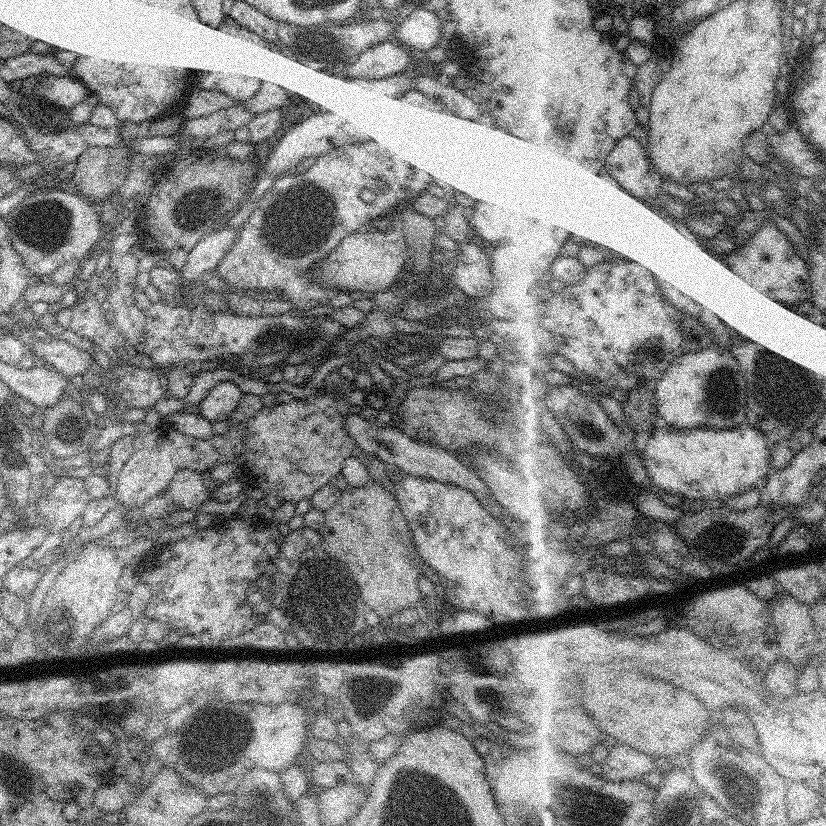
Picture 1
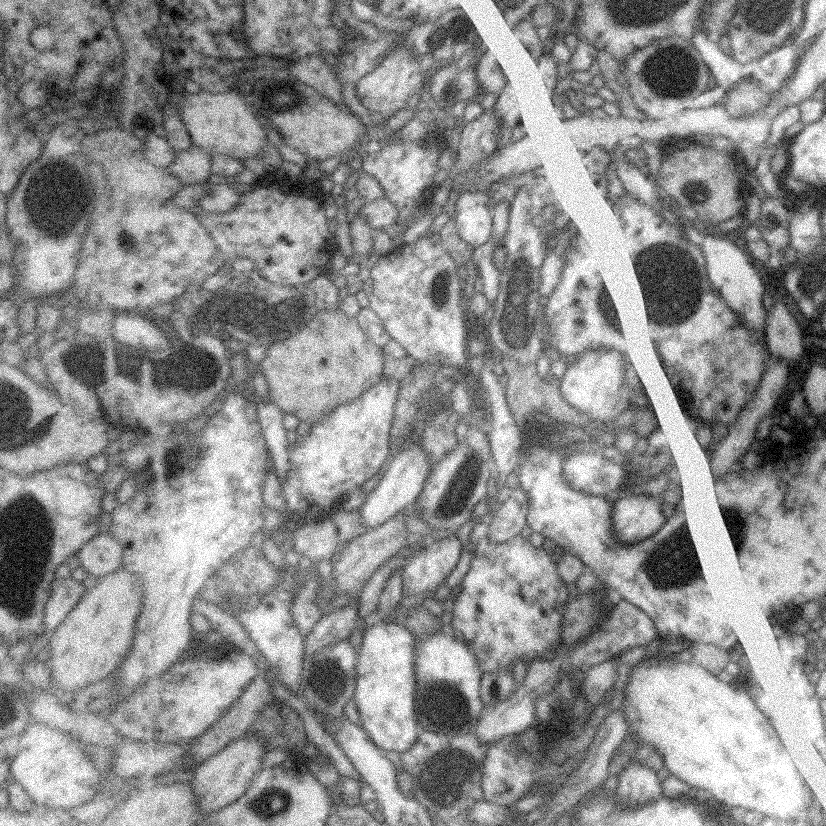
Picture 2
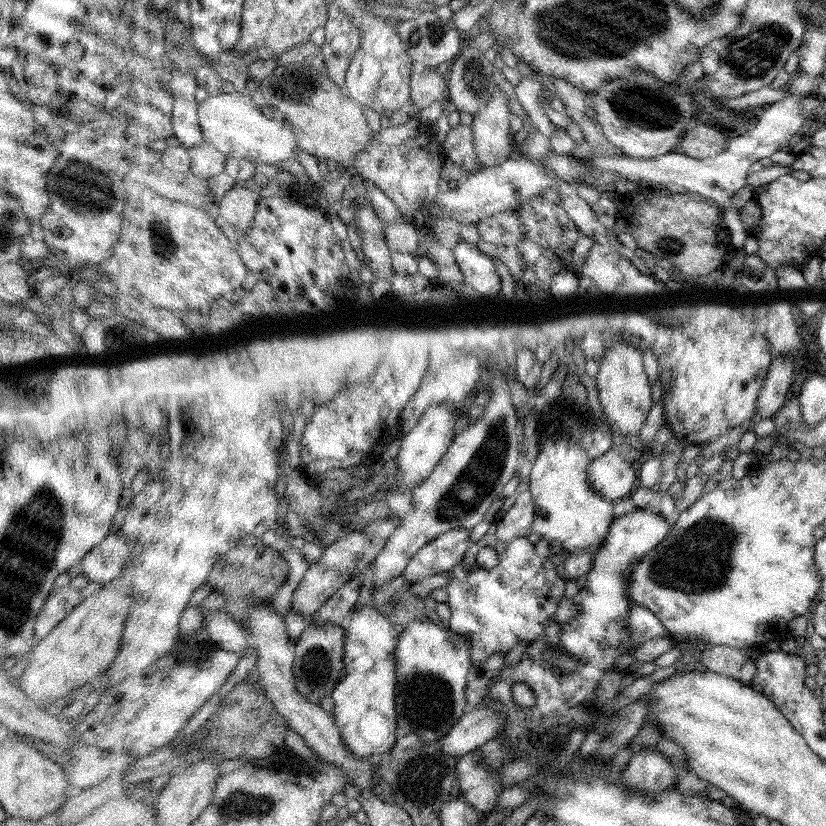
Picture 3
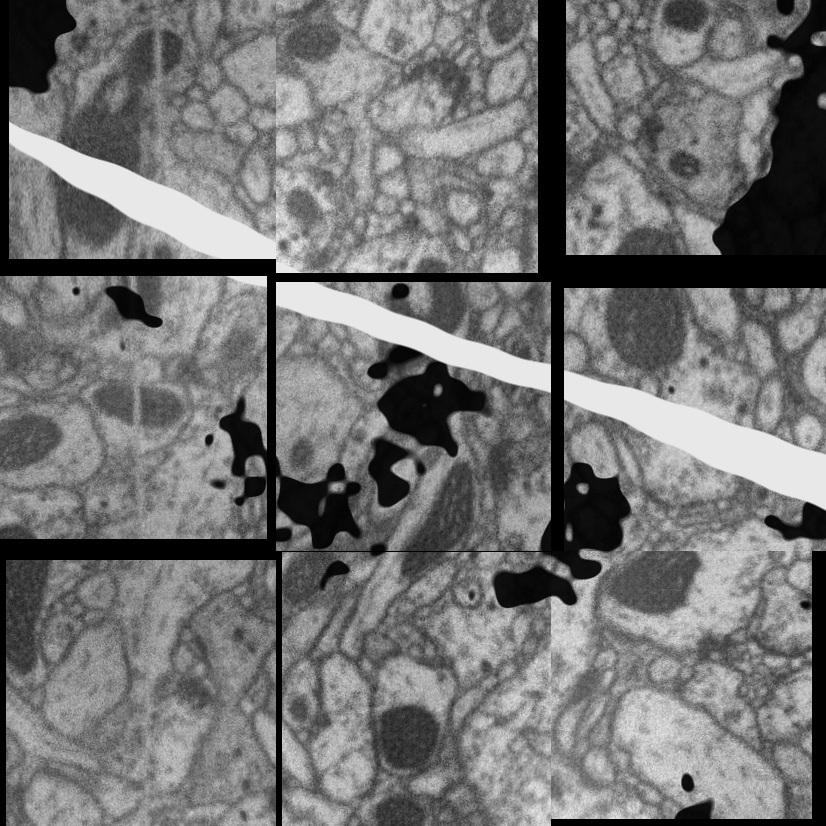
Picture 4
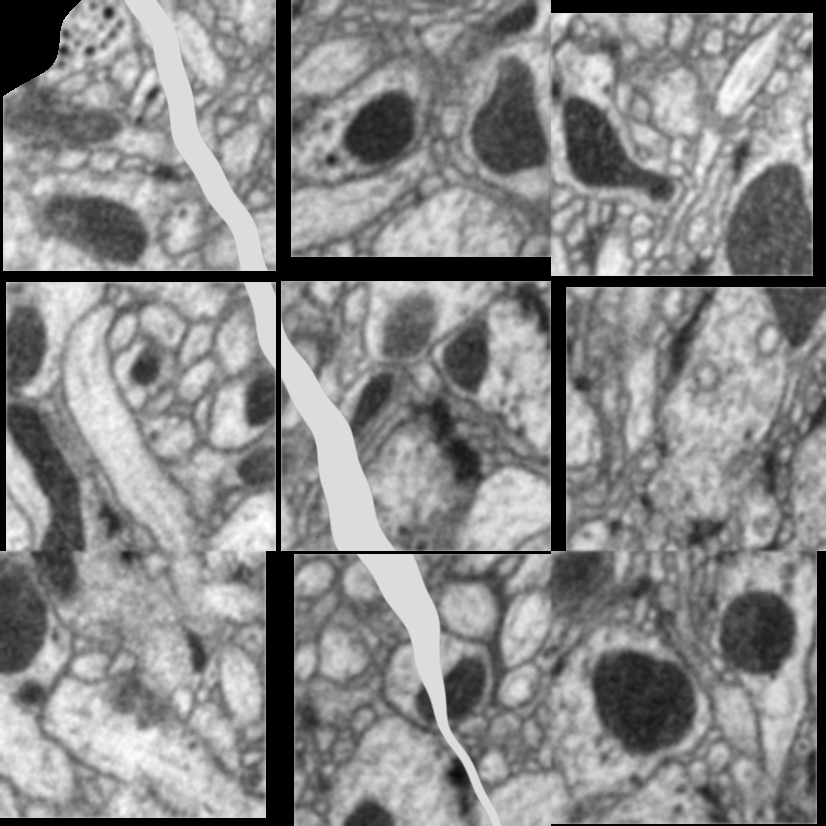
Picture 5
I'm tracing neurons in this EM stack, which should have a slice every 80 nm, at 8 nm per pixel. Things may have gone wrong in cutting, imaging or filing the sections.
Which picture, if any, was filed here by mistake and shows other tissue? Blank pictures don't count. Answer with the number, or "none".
5

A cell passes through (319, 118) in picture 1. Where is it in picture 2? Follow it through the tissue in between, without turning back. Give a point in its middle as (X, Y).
(730, 271)

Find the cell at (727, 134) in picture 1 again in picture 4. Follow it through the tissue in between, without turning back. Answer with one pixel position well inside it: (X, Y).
(677, 745)

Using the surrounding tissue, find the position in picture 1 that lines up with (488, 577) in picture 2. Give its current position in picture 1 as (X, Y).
(583, 350)

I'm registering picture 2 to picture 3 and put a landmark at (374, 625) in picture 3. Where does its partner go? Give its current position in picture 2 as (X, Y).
(382, 631)

